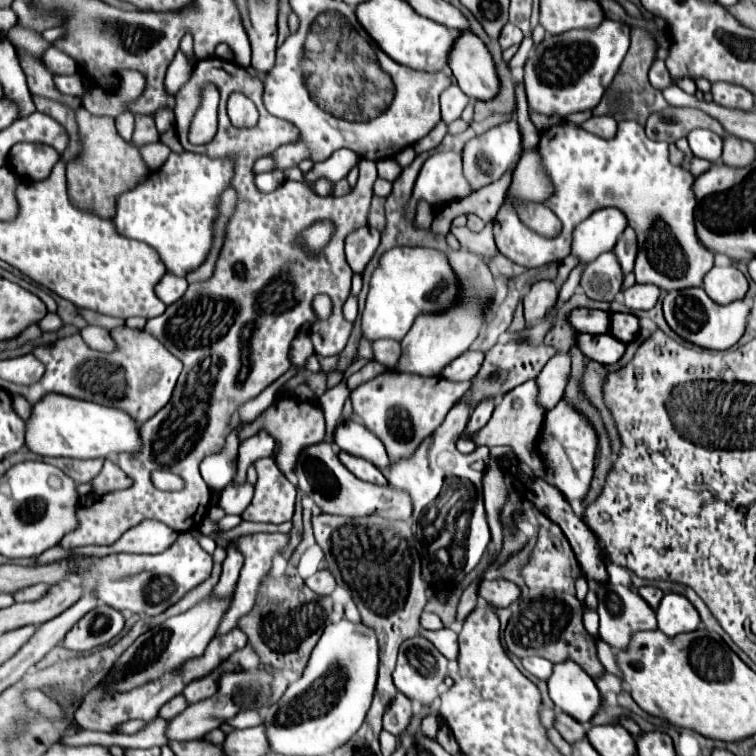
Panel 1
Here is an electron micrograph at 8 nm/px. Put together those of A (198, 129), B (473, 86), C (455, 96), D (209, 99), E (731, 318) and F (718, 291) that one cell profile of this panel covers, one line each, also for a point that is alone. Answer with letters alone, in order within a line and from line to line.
A D
B
C
E
F

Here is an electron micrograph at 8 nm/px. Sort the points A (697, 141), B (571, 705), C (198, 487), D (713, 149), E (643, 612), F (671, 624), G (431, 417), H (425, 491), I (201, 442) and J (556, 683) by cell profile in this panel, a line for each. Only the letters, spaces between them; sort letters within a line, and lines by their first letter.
A D
B J
C I
E
F
G
H

